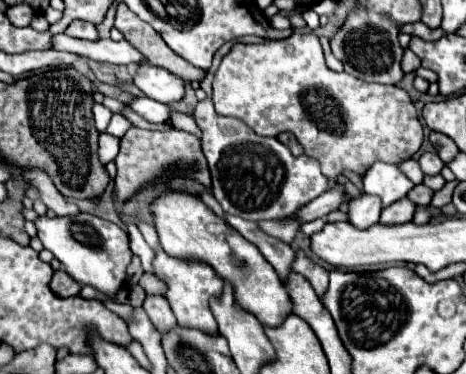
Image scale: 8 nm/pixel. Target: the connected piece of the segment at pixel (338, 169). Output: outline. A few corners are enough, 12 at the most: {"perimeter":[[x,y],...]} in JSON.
{"perimeter":[[314,33],[234,45],[214,107],[294,133],[328,187],[422,147],[410,95]]}

